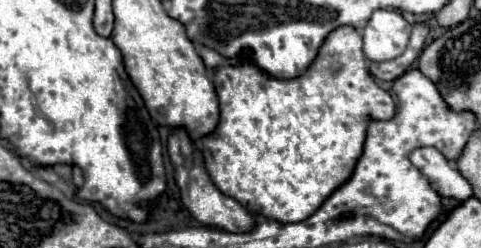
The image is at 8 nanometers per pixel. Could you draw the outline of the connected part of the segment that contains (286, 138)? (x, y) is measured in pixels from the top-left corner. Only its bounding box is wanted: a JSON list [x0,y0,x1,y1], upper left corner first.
[203,26,395,222]

